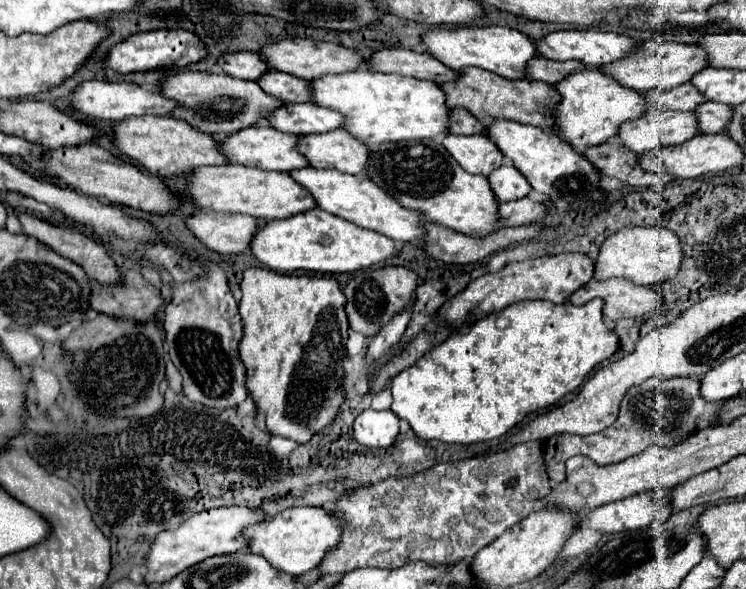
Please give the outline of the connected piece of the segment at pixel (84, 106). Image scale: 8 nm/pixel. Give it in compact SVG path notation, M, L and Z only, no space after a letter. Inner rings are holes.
M86 81L74 91L72 105L74 105L74 109L78 109L80 113L84 113L92 119L124 121L128 117L138 117L138 115L170 115L178 107L178 101L164 97L160 91L146 91L144 87L140 87L136 83Z

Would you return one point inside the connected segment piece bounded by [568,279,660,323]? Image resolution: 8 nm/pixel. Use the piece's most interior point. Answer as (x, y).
(621, 299)

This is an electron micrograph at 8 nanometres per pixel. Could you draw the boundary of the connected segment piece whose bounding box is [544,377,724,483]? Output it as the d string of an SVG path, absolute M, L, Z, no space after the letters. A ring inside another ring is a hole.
M650 377L648 381L630 387L620 401L620 413L614 425L596 435L580 437L570 433L558 433L544 443L545 463L554 483L566 479L566 461L574 455L588 455L598 465L614 465L628 457L642 453L652 445L668 447L684 441L698 429L708 429L716 423L724 401L706 401L700 393L698 377L672 377L658 379Z

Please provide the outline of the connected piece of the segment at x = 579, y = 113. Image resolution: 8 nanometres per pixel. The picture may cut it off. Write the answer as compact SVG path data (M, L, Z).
M596 67L572 73L568 79L560 81L556 89L562 95L562 101L556 107L556 133L578 151L584 145L606 143L610 137L618 135L622 123L642 117L648 109L642 93L622 87L612 75L606 75Z

